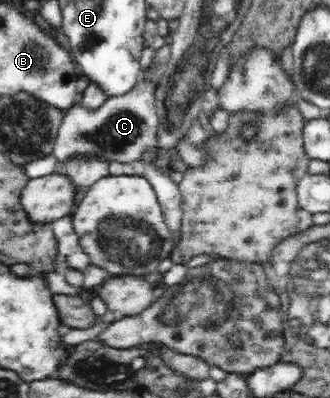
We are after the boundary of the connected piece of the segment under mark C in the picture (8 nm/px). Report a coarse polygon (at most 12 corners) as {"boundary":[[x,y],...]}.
{"boundary":[[155,81],[65,111],[52,155],[123,164],[158,144]]}

